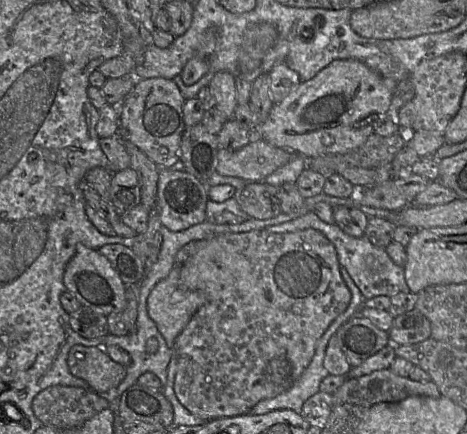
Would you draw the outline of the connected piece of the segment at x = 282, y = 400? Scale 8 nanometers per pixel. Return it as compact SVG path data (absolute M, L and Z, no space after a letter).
M317 343L316 352L309 366L303 371L300 377L283 393L271 399L265 399L258 402L246 414L266 414L274 410L293 410L300 414L304 402L320 392L319 385L321 381L329 375L329 372L323 366L323 359L326 349L323 349L323 343Z

